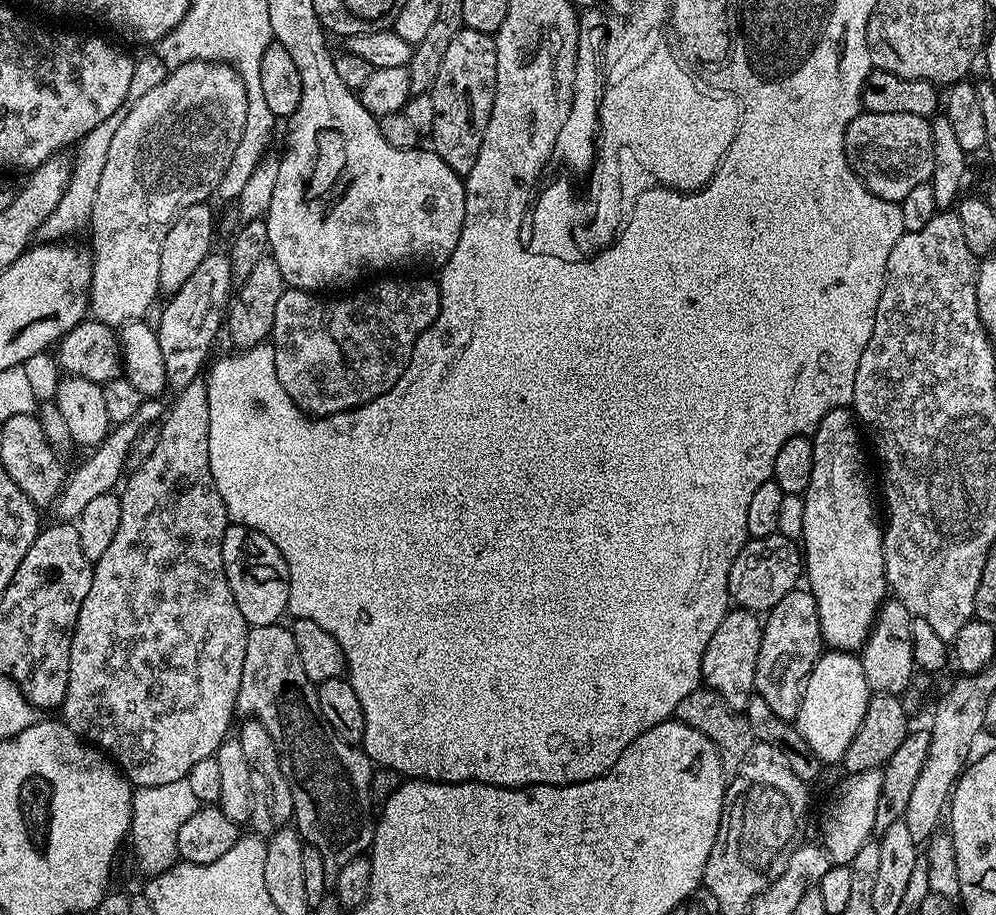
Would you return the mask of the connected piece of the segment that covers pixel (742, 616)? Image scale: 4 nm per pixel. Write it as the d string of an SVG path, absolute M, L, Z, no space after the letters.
M733 607L727 616L722 618L710 646L706 646L700 671L703 683L711 688L734 709L743 713L748 707L748 699L754 695L756 686L756 667L758 650L762 646L764 626L761 617L745 608Z

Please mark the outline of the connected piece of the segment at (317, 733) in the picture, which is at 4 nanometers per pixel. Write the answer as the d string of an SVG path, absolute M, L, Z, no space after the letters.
M278 623L249 631L236 710L241 717L259 720L274 738L290 786L294 827L307 847L322 854L326 882L335 885L338 870L372 847L374 760L363 747L342 739L322 714L316 685L302 670L291 627Z

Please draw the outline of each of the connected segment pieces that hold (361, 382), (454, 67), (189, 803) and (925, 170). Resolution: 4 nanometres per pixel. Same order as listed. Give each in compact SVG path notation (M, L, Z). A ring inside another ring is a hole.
M435 279L416 280L413 284L407 284L404 280L376 280L369 288L364 288L361 292L354 293L353 296L344 296L341 300L323 300L324 298L323 295L307 292L301 288L285 287L282 298L278 298L278 307L274 309L274 326L270 337L270 343L274 350L274 366L278 374L278 382L282 382L282 390L286 390L286 394L290 394L296 407L316 418L332 416L335 412L348 412L351 408L360 408L363 404L369 404L371 400L378 398L386 390L390 390L394 386L394 382L398 382L398 378L406 370L416 340L438 318L441 306L440 286Z
M463 27L452 39L450 46L446 46L446 58L442 58L442 66L438 66L438 74L430 89L434 98L431 151L437 152L442 162L446 162L446 166L450 166L450 170L454 170L462 178L467 176L470 170L474 170L474 162L478 162L478 150L482 150L482 138L486 134L486 126L490 122L494 106L497 66L495 39L489 33Z
M166 782L166 786L136 788L132 793L132 831L130 848L136 855L136 864L151 878L170 870L180 860L178 854L178 830L194 814L198 802L190 791L190 782Z
M861 111L850 122L844 139L846 156L850 166L858 174L860 181L874 194L878 194L880 201L904 200L914 186L931 181L934 170L934 138L931 123L918 114L874 114Z

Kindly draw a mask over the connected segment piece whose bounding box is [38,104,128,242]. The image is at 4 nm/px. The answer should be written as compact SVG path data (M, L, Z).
M128 104L118 106L118 110L114 110L114 114L110 114L110 118L106 118L106 122L94 126L94 130L90 130L90 134L79 141L78 147L75 149L77 152L74 152L72 177L62 194L62 202L58 202L58 206L54 206L52 213L44 219L44 223L40 226L38 236L41 241L63 241L65 238L71 237L68 236L71 232L76 232L83 224L85 227L89 223L94 198L98 198L98 182L102 178L102 170L106 167L106 153L110 151L110 141L113 140L118 126L122 126L122 118L126 118L127 113Z

